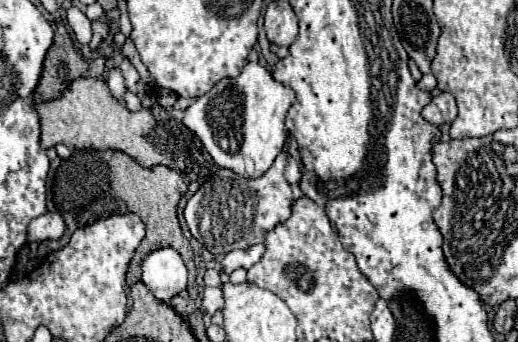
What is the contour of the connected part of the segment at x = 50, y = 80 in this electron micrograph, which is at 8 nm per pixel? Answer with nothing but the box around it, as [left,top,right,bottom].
[31,21,89,101]

